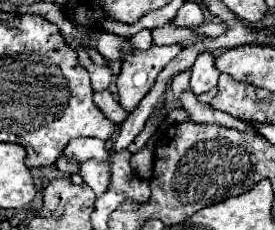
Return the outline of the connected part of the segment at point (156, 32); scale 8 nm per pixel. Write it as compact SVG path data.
M164 25L164 27L154 27L152 29L152 45L172 45L172 43L184 43L192 45L198 39L192 35L192 29L172 29L172 25Z

